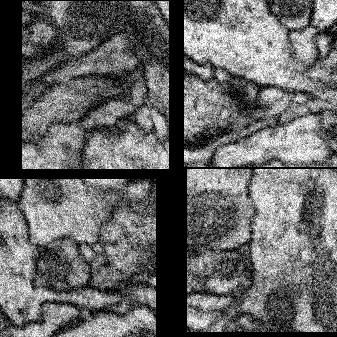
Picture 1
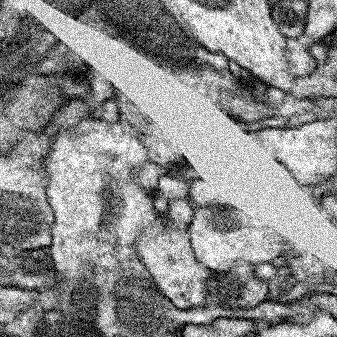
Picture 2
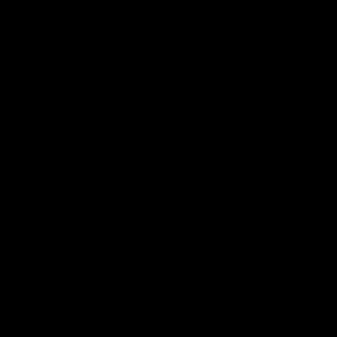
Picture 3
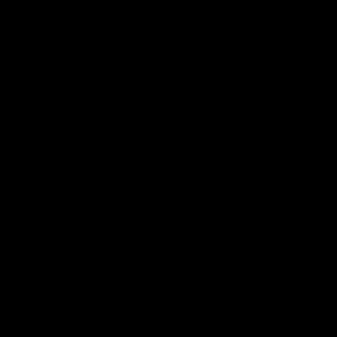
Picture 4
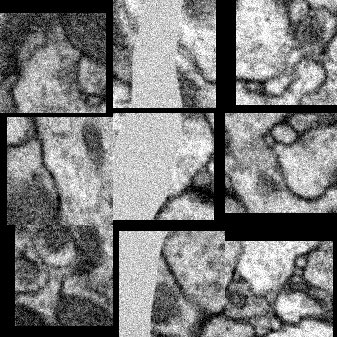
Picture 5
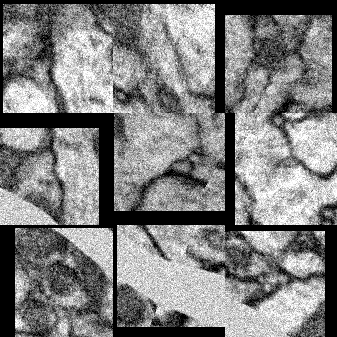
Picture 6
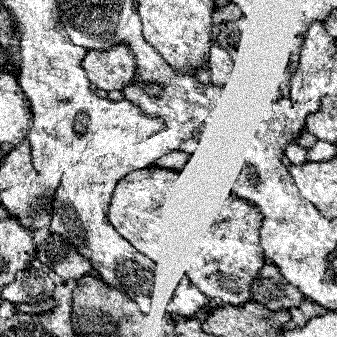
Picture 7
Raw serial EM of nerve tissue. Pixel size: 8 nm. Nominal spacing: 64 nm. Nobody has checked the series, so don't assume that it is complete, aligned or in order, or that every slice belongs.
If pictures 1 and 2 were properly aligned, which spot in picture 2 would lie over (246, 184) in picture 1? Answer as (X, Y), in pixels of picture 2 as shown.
(44, 190)

